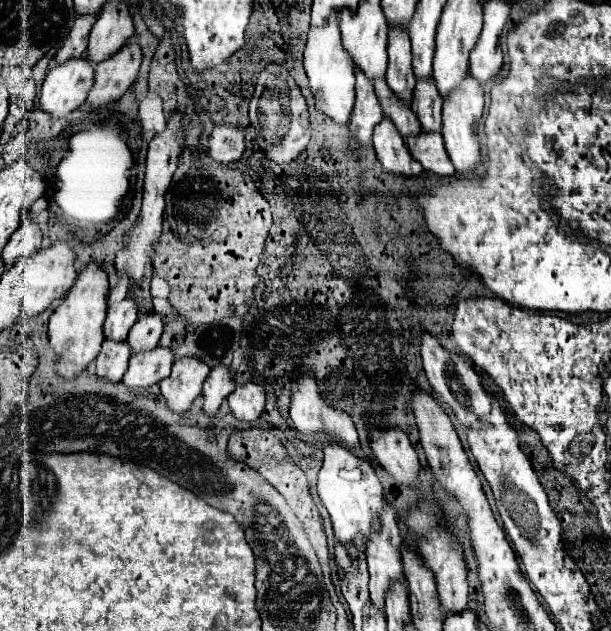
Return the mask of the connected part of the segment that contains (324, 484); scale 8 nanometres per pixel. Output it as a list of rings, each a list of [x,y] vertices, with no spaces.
[[[330,442],[324,446],[324,460],[322,468],[318,472],[318,494],[322,504],[332,516],[332,526],[336,540],[348,546],[348,552],[352,558],[356,558],[354,548],[354,536],[362,534],[364,538],[370,536],[372,530],[378,528],[376,512],[382,510],[382,498],[384,490],[382,484],[374,472],[374,466],[370,460],[356,456],[352,450],[342,446],[340,442]]]

